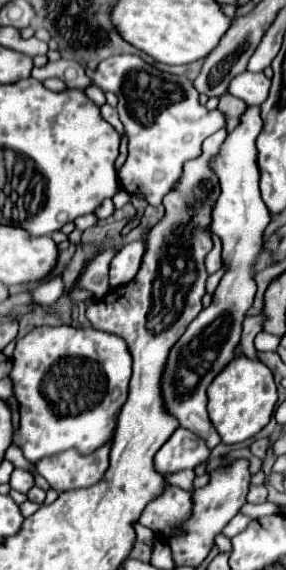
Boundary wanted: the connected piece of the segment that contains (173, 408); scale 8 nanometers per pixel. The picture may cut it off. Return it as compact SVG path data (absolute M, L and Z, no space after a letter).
M250 106L242 116L238 128L228 134L224 146L220 148L220 154L212 160L212 168L220 178L222 194L218 198L218 204L214 204L210 228L222 242L222 264L228 266L228 270L224 272L212 296L210 308L204 308L186 328L182 338L174 344L162 378L166 408L174 416L194 416L194 434L204 438L210 450L220 444L220 436L214 430L206 412L208 402L206 390L212 384L212 380L224 370L224 366L234 358L234 348L238 346L242 336L242 322L246 318L246 310L254 302L256 294L254 266L264 250L264 230L270 222L270 212L264 206L258 188L260 174L256 166L254 142L260 130L262 130L260 108Z

